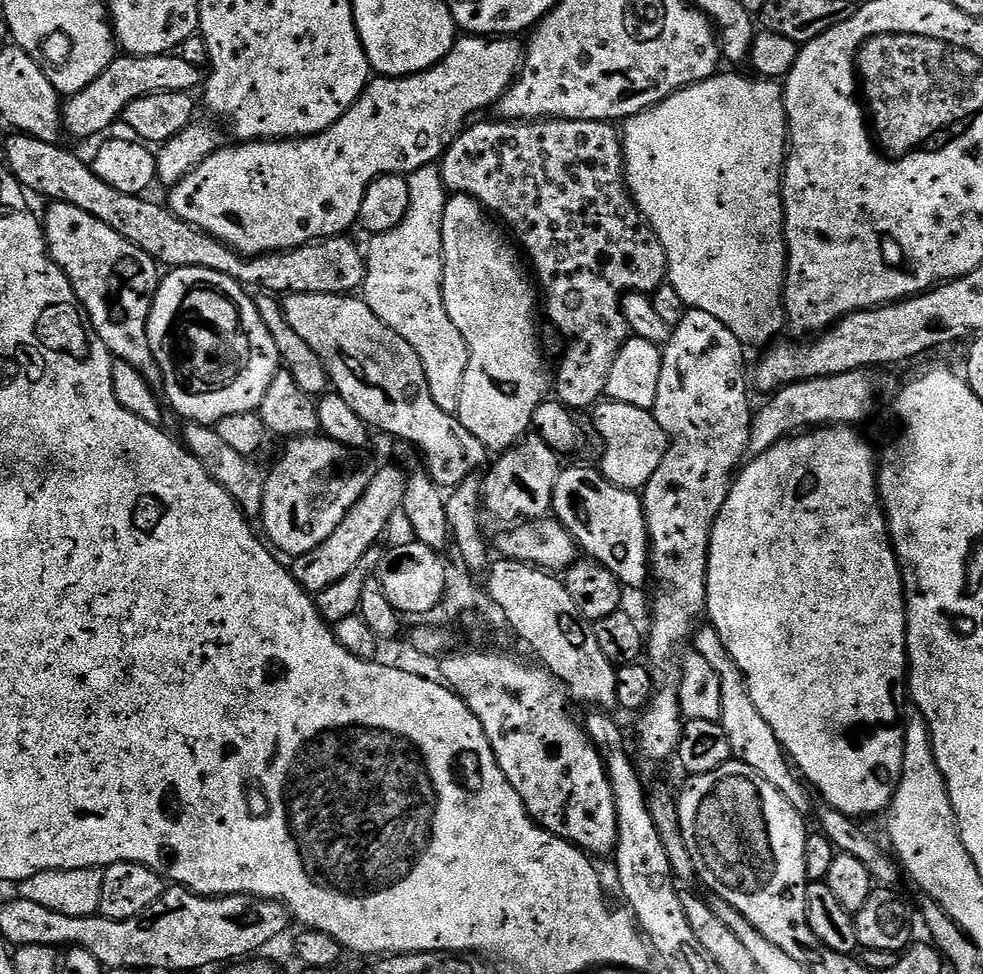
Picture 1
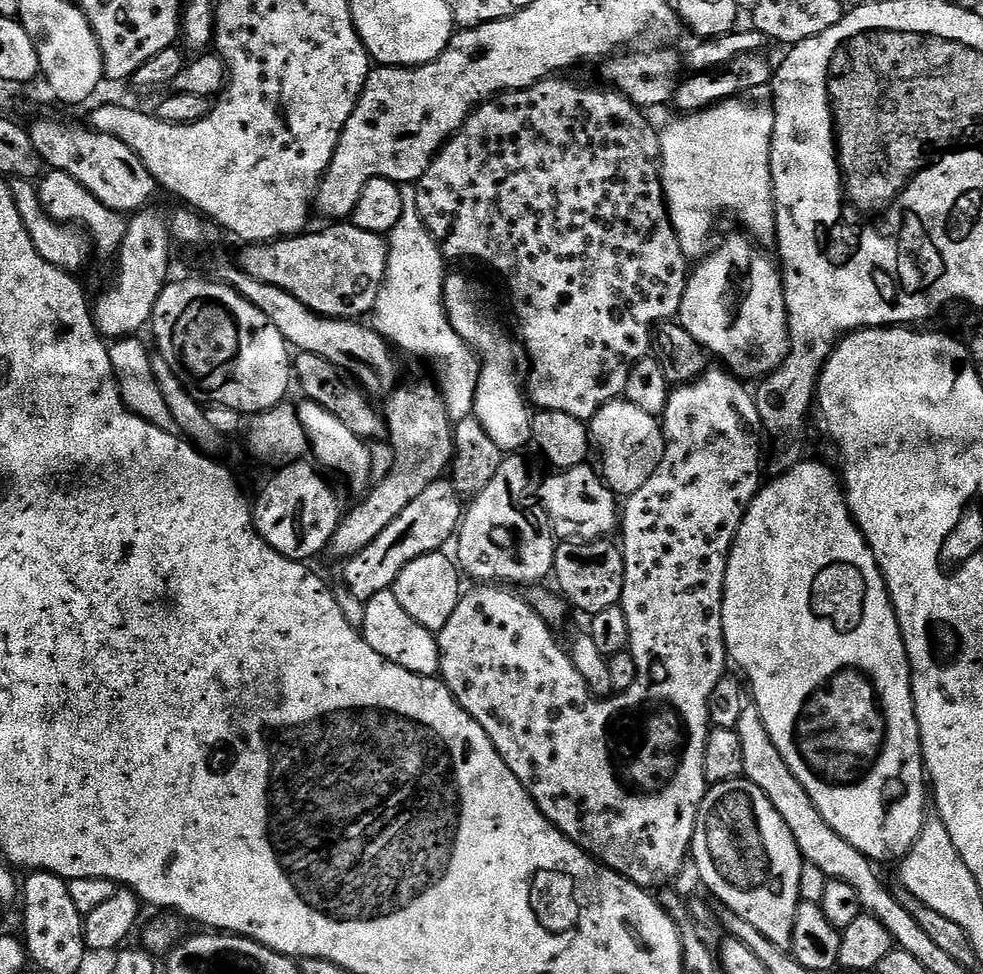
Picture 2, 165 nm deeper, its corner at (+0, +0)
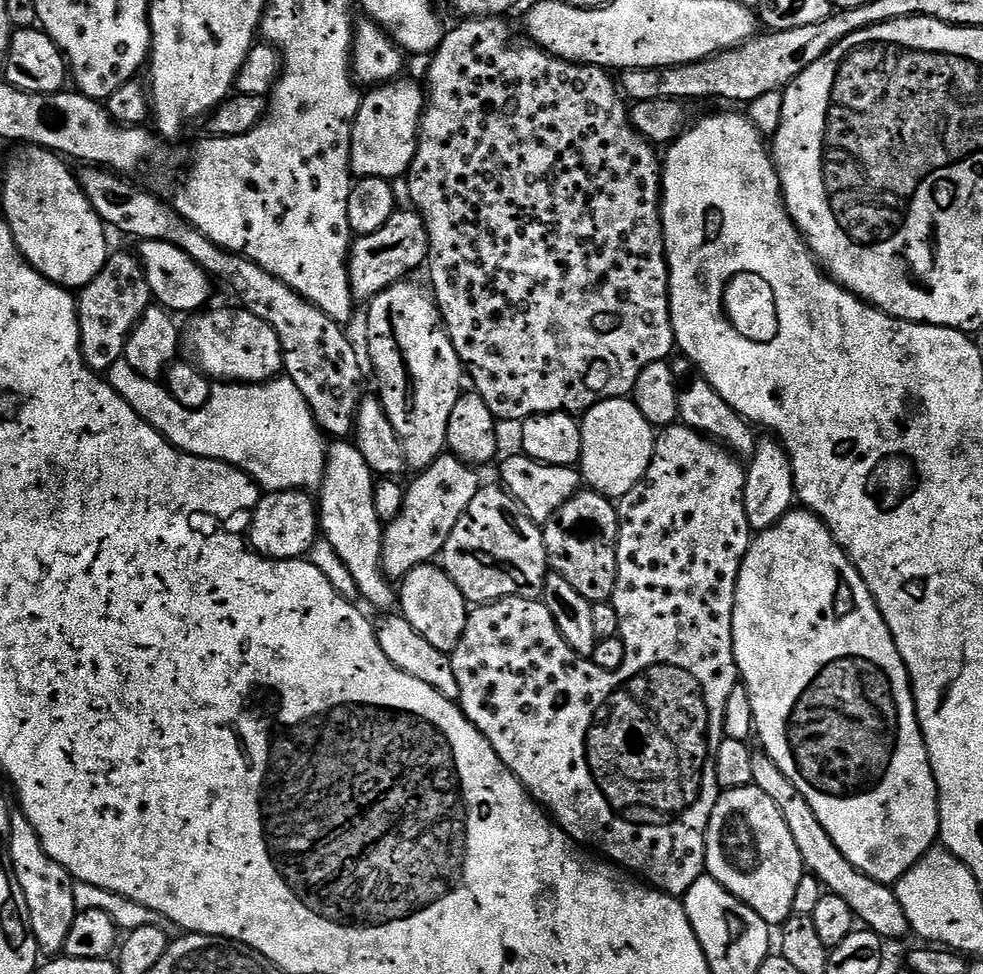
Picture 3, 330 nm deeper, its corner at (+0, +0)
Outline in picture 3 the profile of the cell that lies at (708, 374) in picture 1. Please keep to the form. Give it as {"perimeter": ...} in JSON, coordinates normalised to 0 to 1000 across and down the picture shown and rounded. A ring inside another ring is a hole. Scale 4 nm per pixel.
{"perimeter":[[[681,437],[668,447],[667,465],[663,467],[657,487],[651,492],[649,499],[645,499],[645,503],[641,503],[641,507],[637,507],[629,515],[631,554],[627,559],[627,601],[621,619],[625,626],[629,626],[630,654],[637,663],[637,680],[633,680],[628,690],[616,689],[599,675],[588,672],[572,655],[563,631],[553,619],[548,615],[536,616],[530,612],[517,612],[514,616],[481,623],[476,630],[474,647],[470,647],[470,655],[458,671],[462,696],[466,696],[468,728],[472,730],[473,737],[496,759],[514,789],[529,800],[529,804],[536,809],[537,816],[556,831],[563,843],[587,867],[599,872],[607,871],[602,873],[617,881],[624,888],[646,897],[662,911],[689,922],[695,921],[696,917],[702,914],[702,910],[706,910],[706,906],[710,906],[710,901],[718,895],[718,855],[722,836],[734,812],[730,807],[728,779],[730,766],[739,759],[737,730],[739,721],[743,721],[743,713],[754,697],[747,676],[745,654],[747,614],[753,582],[767,553],[763,536],[759,536],[757,523],[758,484],[758,477],[740,460],[714,445],[707,444],[705,439]]]}

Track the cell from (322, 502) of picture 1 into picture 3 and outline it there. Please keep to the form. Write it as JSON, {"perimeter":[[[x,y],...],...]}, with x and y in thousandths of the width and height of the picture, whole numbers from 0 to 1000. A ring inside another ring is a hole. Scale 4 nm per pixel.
{"perimeter":[[[298,503],[295,505],[275,505],[266,508],[263,515],[261,515],[258,525],[255,527],[254,533],[256,533],[256,554],[254,550],[254,559],[259,566],[263,567],[266,571],[273,572],[274,575],[299,575],[302,573],[309,573],[316,568],[317,560],[321,557],[323,553],[323,517],[320,512],[317,513],[312,504],[309,503]]]}

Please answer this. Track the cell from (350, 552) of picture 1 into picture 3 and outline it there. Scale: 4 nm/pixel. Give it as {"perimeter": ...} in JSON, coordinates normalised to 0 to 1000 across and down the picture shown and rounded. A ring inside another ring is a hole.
{"perimeter":[[[408,290],[397,294],[389,302],[385,302],[373,313],[374,316],[374,366],[378,369],[378,374],[383,377],[383,390],[387,393],[385,406],[389,417],[393,421],[393,425],[397,429],[397,433],[401,437],[401,441],[405,446],[405,450],[411,459],[413,476],[416,482],[430,483],[436,480],[446,469],[453,467],[456,459],[456,438],[458,437],[458,424],[462,421],[462,413],[466,413],[470,401],[468,395],[468,382],[470,386],[470,375],[466,363],[462,359],[462,355],[456,346],[456,339],[452,336],[449,326],[448,318],[444,315],[444,309],[434,295],[426,296],[423,292],[415,292],[419,290]]]}

